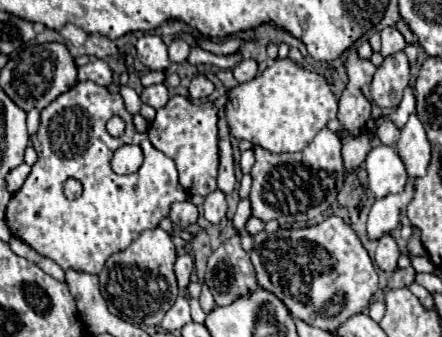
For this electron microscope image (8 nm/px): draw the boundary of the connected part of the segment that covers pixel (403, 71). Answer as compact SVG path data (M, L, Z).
M404 52L386 56L370 84L372 102L378 108L398 108L402 92L410 82L410 66Z

